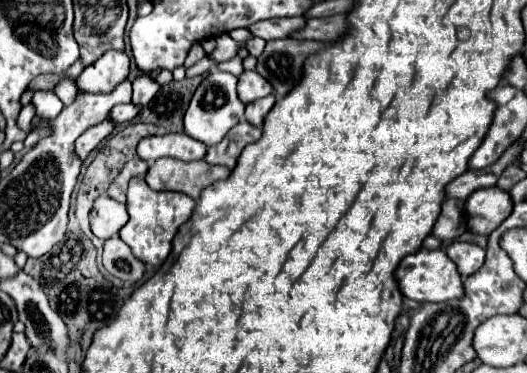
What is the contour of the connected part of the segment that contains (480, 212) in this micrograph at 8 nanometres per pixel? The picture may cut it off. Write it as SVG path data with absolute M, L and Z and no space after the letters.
M497 186L477 190L465 200L467 228L475 234L491 234L511 214L511 208L509 192Z

